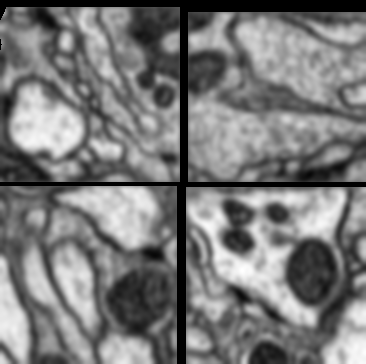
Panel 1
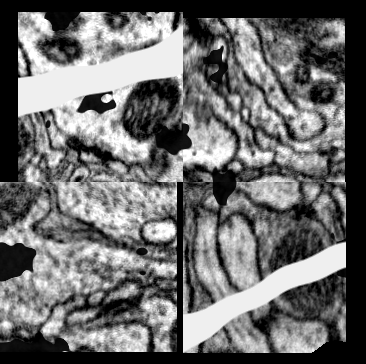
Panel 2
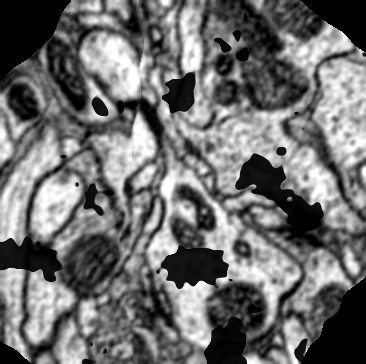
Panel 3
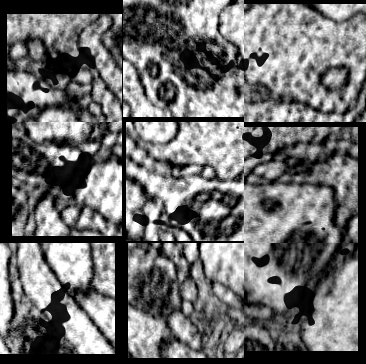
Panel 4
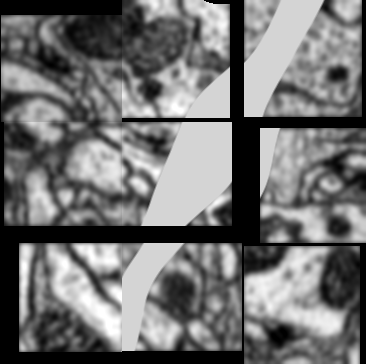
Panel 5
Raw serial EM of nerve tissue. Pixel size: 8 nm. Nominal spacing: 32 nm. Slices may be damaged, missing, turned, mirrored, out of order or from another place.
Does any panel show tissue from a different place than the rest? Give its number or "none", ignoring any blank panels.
none

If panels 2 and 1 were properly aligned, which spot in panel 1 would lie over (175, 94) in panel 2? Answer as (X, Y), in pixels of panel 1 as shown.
(330, 260)

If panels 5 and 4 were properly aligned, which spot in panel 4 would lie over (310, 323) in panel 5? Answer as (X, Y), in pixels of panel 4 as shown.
(264, 289)

